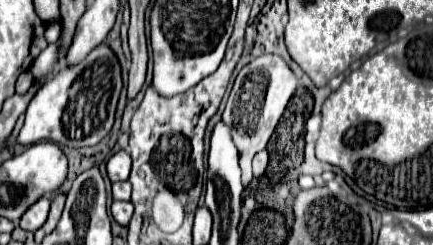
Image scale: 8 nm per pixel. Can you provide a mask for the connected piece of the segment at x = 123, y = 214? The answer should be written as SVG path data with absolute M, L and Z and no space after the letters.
M112 202L110 212L112 212L112 216L118 224L128 226L128 222L132 218L132 212L134 212L134 206L132 206L132 202Z

